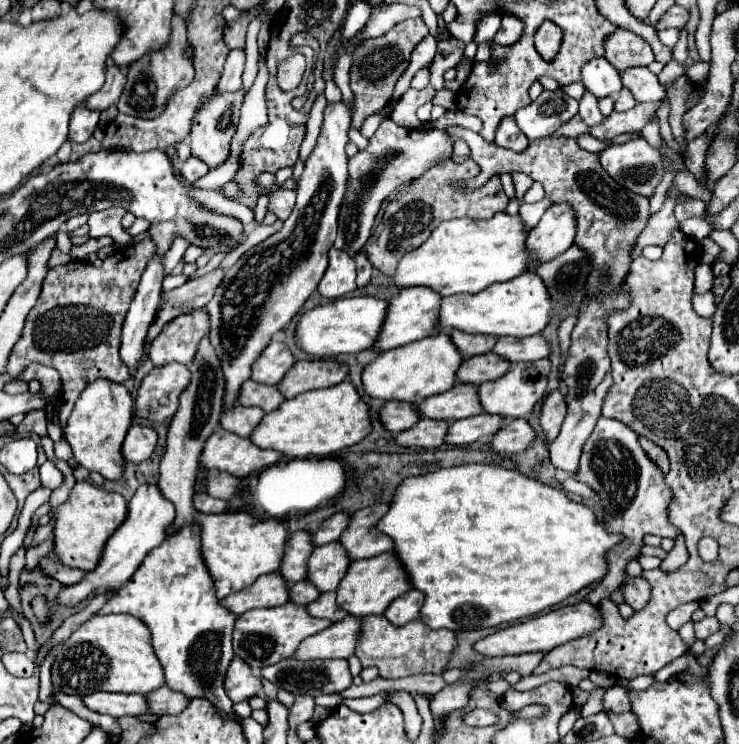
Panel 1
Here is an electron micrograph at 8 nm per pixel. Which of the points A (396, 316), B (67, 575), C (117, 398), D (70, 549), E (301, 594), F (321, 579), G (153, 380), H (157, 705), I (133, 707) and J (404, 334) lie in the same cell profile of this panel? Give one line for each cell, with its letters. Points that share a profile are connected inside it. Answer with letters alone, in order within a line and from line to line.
A J
B
C
D
E
F
G
H
I

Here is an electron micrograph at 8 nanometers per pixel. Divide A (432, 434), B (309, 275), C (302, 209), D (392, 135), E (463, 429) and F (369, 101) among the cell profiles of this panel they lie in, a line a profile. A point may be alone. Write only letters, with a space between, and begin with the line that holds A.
A
B C
D
E
F

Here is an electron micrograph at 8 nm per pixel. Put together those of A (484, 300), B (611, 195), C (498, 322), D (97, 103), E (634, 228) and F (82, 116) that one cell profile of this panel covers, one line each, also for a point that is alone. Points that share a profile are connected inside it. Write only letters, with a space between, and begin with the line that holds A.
A C
B E
D
F

